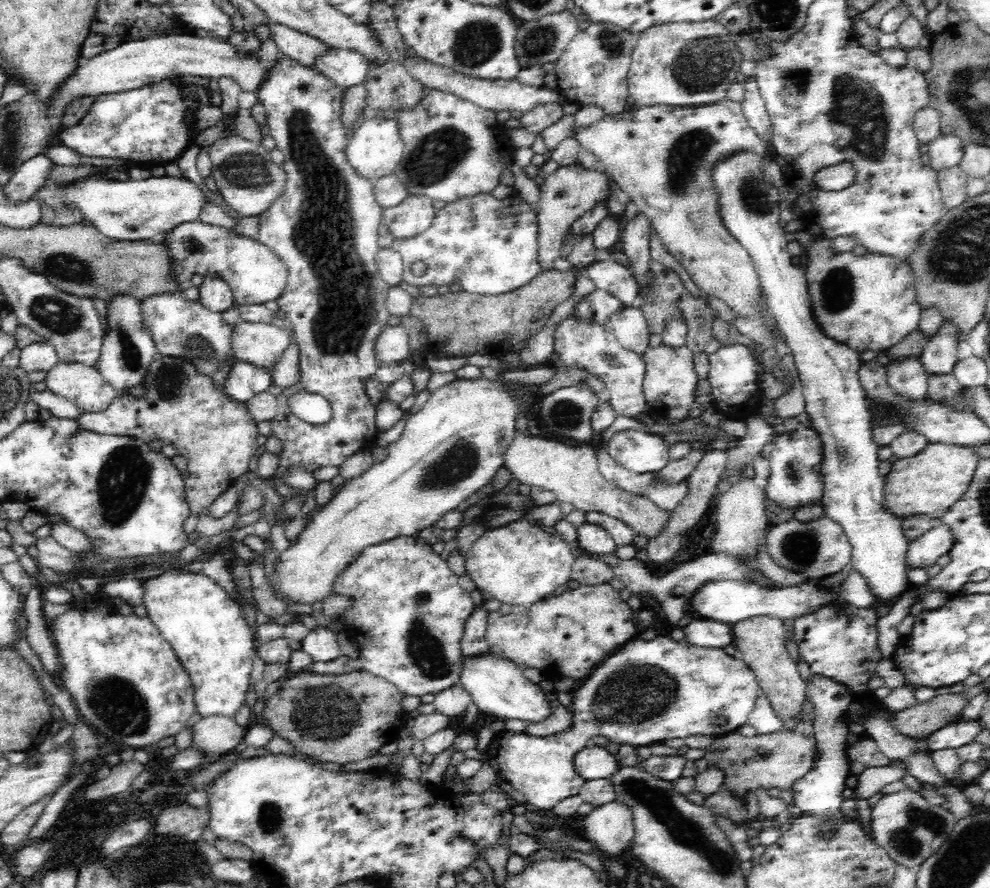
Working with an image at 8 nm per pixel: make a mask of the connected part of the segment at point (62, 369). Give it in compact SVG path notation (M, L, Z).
M62 360L47 372L43 387L72 401L81 413L106 410L117 397L115 389L104 380L97 367Z

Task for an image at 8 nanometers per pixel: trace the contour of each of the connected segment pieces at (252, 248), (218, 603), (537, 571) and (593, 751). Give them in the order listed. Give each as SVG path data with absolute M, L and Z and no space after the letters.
M198 220L184 222L158 238L162 244L168 244L174 258L175 282L186 287L194 274L212 274L230 285L236 304L264 305L268 300L276 300L286 288L288 267L259 240L240 238L233 232L234 229Z
M176 566L170 571L142 580L145 582L143 606L148 611L148 618L156 624L157 629L172 649L176 652L195 687L195 709L202 717L228 716L234 717L242 702L246 700L246 692L250 688L254 659L254 641L252 630L244 620L243 612L226 590L219 583L201 572L192 574L183 566Z
M526 518L510 521L500 527L487 526L485 532L469 548L466 555L466 574L476 583L477 590L492 595L504 605L523 606L547 599L560 586L571 580L571 568L576 553L570 545L550 534Z
M603 746L584 747L576 752L573 758L574 769L584 780L609 778L616 772L618 761L616 755Z

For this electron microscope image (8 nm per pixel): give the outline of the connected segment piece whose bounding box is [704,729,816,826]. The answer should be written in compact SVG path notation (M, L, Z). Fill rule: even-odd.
M784 729L773 734L764 734L752 736L742 736L737 731L728 735L723 735L706 747L708 752L704 755L708 765L714 765L726 774L726 780L722 782L722 786L718 790L707 796L705 806L708 807L712 814L716 816L724 816L730 818L733 823L744 826L742 820L746 819L747 810L744 808L744 796L748 792L754 792L756 788L778 788L781 791L790 789L795 780L802 778L809 768L813 766L813 759L816 758L816 738L812 736L804 736L801 730L794 733L786 733Z

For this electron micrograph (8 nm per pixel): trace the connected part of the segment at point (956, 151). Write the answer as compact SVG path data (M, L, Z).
M952 133L942 134L929 144L930 167L936 171L955 168L961 164L965 145Z

